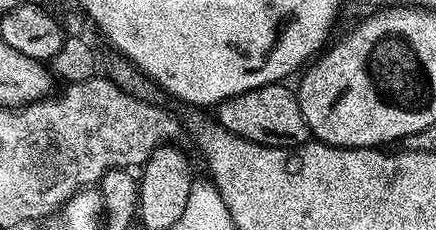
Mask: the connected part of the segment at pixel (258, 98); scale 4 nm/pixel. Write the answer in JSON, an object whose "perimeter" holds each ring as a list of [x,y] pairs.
{"perimeter":[[[278,83],[255,87],[251,91],[243,91],[231,99],[222,101],[215,109],[215,113],[217,113],[217,117],[215,116],[216,124],[223,126],[227,131],[231,131],[243,139],[254,141],[260,145],[284,145],[286,147],[304,145],[311,137],[309,124],[307,119],[303,119],[303,111],[297,102],[296,92],[292,88],[288,89],[287,86],[288,84]]]}

